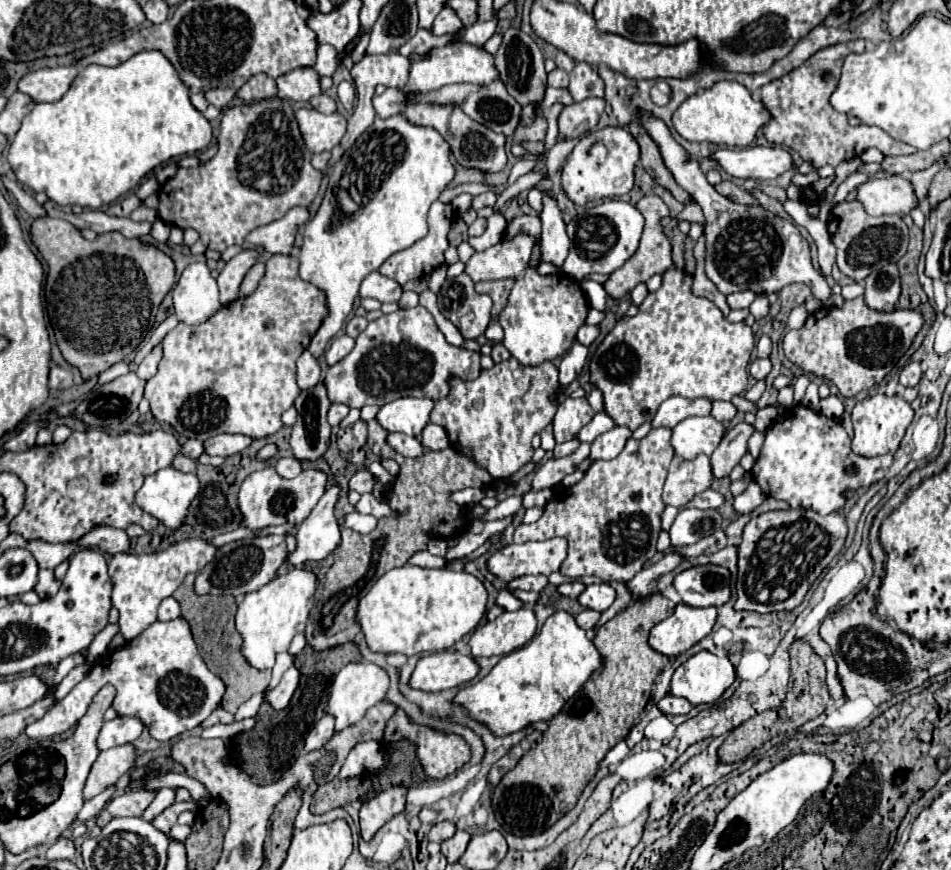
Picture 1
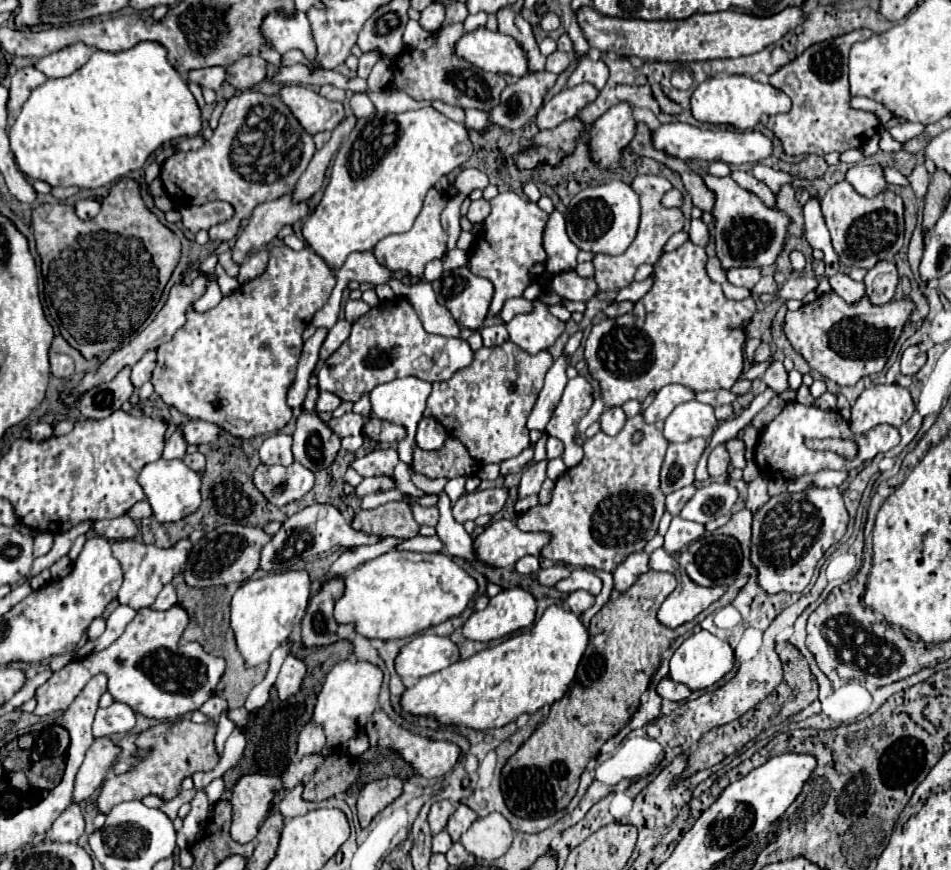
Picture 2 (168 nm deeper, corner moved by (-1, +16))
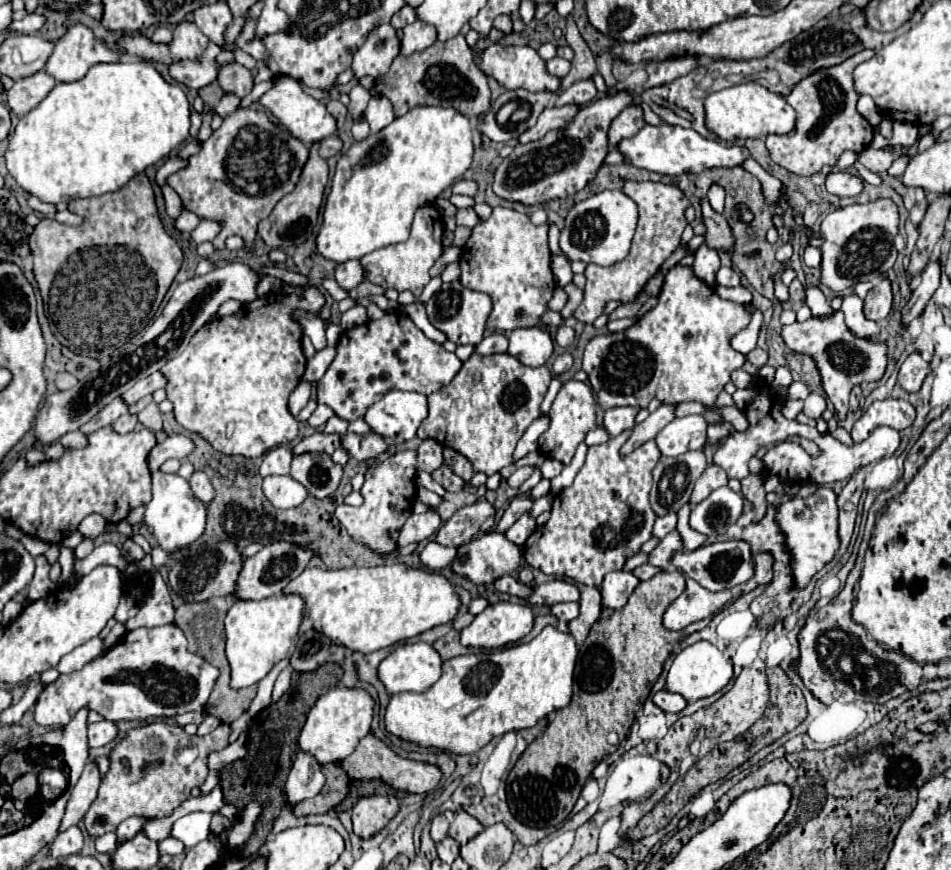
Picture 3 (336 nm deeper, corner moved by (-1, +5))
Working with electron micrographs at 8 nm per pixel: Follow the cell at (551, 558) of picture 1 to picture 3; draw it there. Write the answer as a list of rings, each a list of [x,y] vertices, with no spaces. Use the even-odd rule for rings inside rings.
[[[489,531],[461,545],[451,567],[475,585],[493,583],[521,567],[521,547],[511,543],[503,533]]]

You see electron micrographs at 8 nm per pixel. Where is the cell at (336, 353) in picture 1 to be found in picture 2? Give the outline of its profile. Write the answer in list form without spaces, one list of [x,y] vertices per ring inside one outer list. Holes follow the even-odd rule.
[[[337,320],[337,324],[329,330],[329,334],[327,334],[327,338],[325,338],[323,346],[321,346],[319,358],[327,360],[347,340],[349,332],[351,332],[351,324],[347,320]]]

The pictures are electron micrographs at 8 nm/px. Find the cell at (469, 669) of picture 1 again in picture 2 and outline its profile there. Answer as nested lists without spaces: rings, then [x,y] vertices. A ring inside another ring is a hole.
[[[419,634],[399,650],[395,658],[395,672],[401,678],[421,678],[439,672],[457,660],[459,650],[447,636]]]

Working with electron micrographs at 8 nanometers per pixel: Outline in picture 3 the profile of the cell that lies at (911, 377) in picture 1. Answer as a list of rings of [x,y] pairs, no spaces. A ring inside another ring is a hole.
[[[911,353],[911,355],[903,361],[903,365],[901,365],[901,369],[899,369],[897,383],[899,383],[905,391],[915,393],[915,391],[921,389],[921,383],[923,383],[923,379],[929,375],[929,371],[931,371],[929,363],[923,361],[919,353]]]

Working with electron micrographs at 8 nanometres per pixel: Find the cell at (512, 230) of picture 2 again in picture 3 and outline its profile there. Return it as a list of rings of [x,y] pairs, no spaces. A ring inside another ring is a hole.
[[[495,207],[493,215],[473,229],[467,245],[461,253],[461,285],[473,291],[483,291],[493,299],[493,311],[489,315],[487,327],[491,331],[513,331],[517,327],[533,327],[539,317],[547,311],[547,301],[553,295],[555,279],[549,269],[551,253],[547,245],[547,225],[533,225],[525,213],[507,207]]]

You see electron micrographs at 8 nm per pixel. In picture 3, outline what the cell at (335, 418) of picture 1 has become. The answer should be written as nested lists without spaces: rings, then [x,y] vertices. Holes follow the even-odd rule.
[[[317,405],[317,409],[313,411],[313,415],[309,417],[309,425],[311,427],[323,427],[331,417],[333,417],[333,409],[327,405]]]

